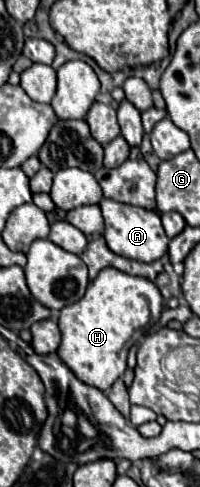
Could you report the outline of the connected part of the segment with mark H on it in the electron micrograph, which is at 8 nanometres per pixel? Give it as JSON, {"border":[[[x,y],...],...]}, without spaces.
{"border":[[[107,267],[95,281],[89,283],[83,299],[61,309],[59,329],[63,339],[57,355],[79,381],[105,391],[123,375],[131,345],[159,321],[161,311],[163,297],[149,279],[133,277],[119,269]]]}

